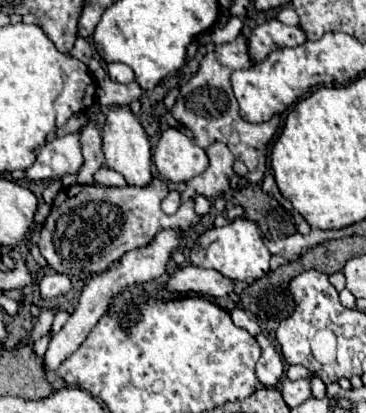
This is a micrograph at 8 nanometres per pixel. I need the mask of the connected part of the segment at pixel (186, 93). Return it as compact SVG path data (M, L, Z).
M239 34L233 42L217 46L215 52L211 52L203 58L201 70L181 88L181 94L177 96L177 102L171 108L171 116L181 126L189 128L195 134L195 142L201 148L209 148L213 142L225 142L231 148L233 156L249 168L247 178L251 182L261 182L263 174L267 170L265 168L267 148L279 128L281 118L273 116L273 120L269 120L265 124L249 124L249 122L241 120L239 104L231 90L229 78L231 78L231 72L241 70L245 66L251 66L251 60L249 60L249 50L247 50L247 40L243 34Z

